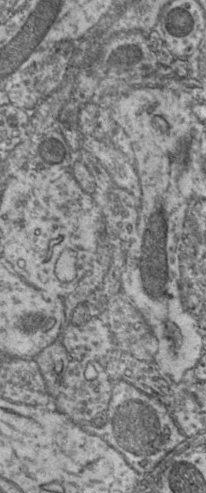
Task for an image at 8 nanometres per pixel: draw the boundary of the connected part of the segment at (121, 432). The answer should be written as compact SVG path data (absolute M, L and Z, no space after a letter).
M122 379L113 383L111 399L105 413L107 415L107 422L103 427L96 427L92 422L82 422L77 425L89 434L101 437L111 447L121 453L126 462L140 476L152 471L169 453L183 444L187 439L176 424L169 409L161 401L143 393Z

